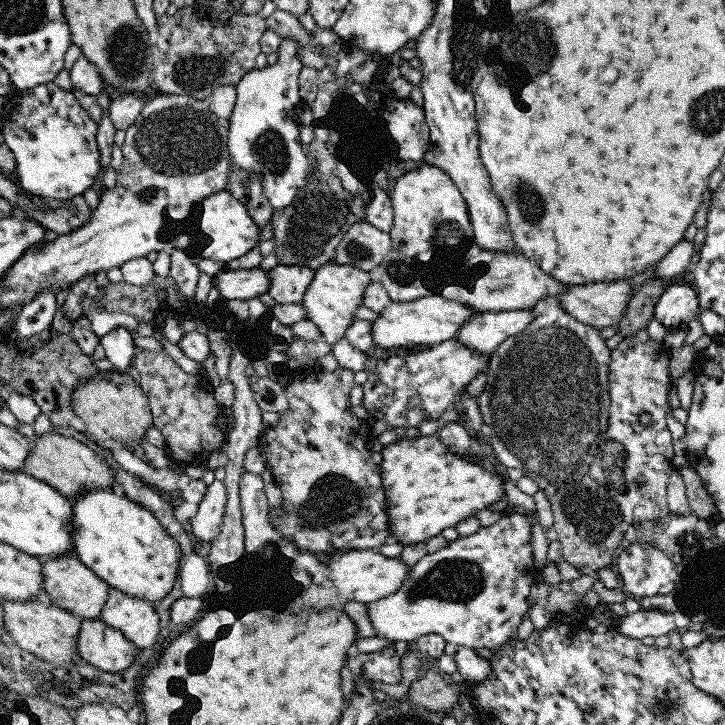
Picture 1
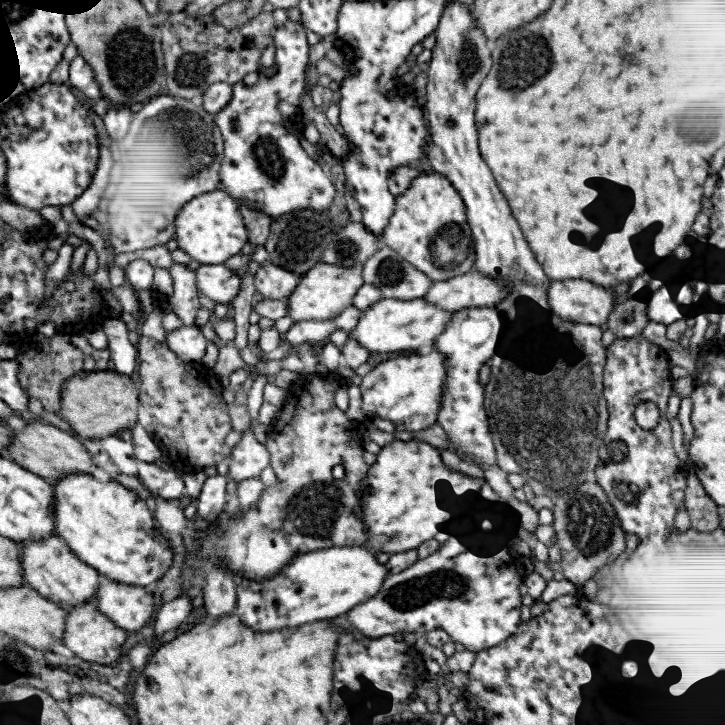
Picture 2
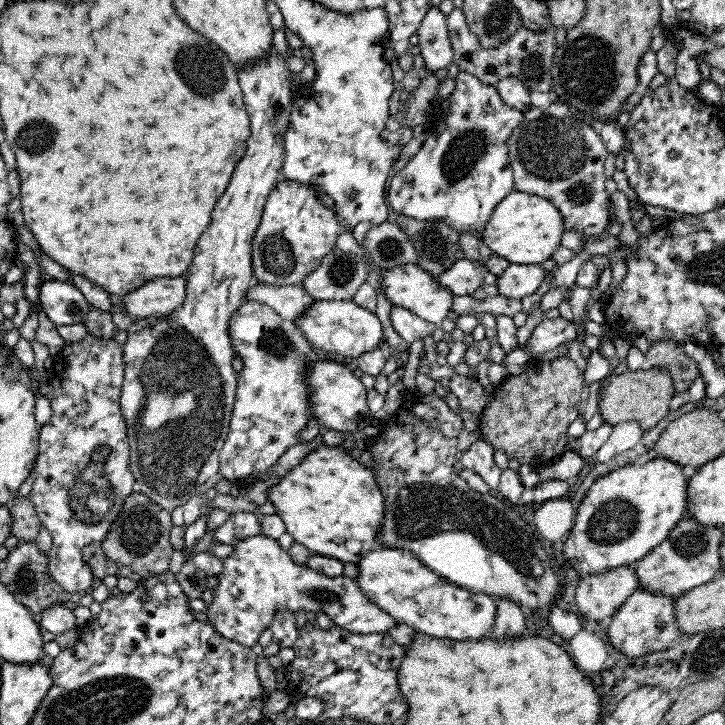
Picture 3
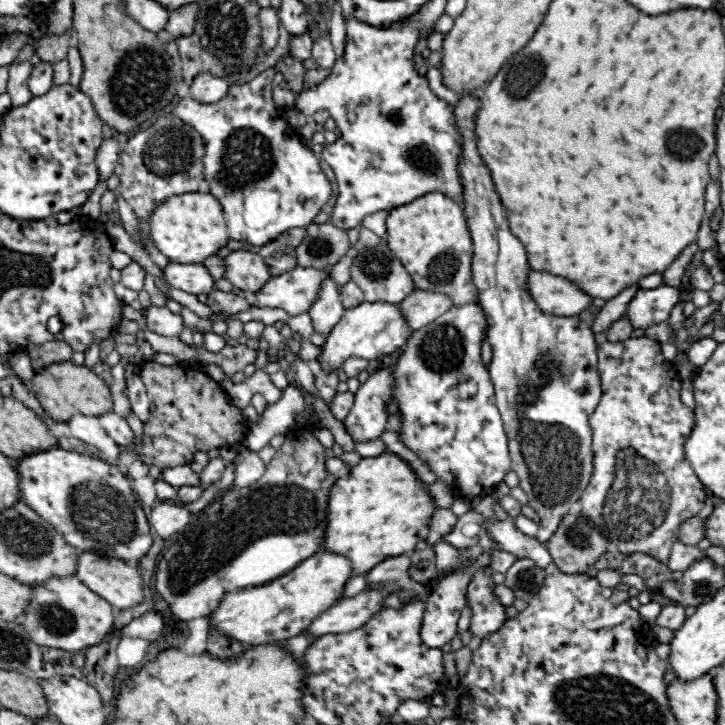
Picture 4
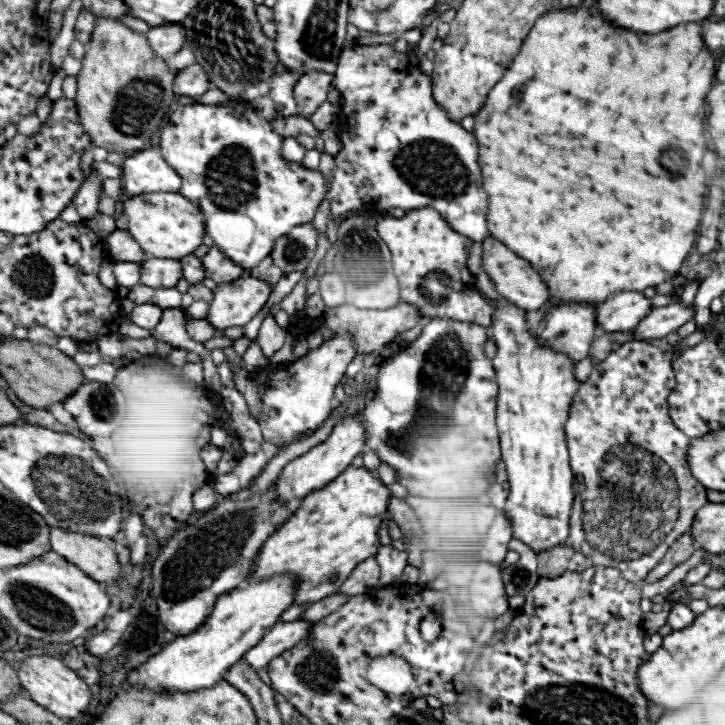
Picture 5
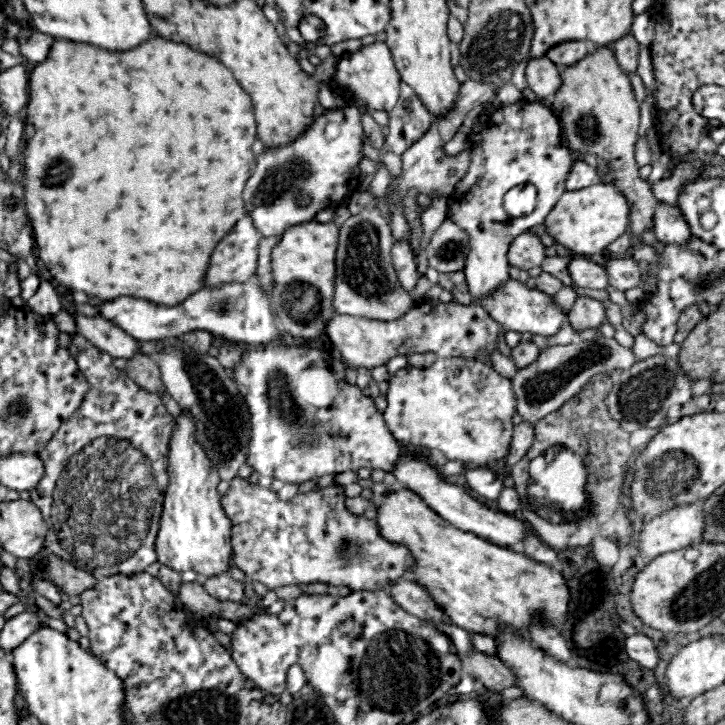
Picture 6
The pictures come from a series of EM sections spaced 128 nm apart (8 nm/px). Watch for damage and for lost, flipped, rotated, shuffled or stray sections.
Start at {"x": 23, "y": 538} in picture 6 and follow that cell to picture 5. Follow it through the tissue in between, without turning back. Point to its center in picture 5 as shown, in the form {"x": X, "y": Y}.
{"x": 716, "y": 528}

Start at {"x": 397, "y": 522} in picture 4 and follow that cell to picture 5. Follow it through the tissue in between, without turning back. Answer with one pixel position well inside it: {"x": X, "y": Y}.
{"x": 335, "y": 529}

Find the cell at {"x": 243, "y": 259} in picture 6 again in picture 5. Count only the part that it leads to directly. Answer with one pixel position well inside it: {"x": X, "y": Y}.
{"x": 514, "y": 278}

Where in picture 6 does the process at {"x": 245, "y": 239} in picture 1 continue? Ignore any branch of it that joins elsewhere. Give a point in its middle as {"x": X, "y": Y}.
{"x": 587, "y": 221}

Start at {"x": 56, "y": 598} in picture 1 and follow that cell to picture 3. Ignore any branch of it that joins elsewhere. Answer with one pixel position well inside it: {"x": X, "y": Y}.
{"x": 690, "y": 556}

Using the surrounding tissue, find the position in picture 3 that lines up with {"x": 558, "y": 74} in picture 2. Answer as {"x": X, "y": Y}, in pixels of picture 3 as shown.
{"x": 166, "y": 74}

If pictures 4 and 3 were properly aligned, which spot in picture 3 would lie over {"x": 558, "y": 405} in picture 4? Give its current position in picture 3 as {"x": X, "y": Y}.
{"x": 166, "y": 405}

